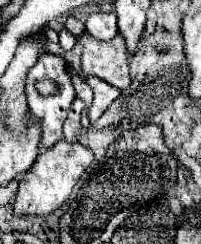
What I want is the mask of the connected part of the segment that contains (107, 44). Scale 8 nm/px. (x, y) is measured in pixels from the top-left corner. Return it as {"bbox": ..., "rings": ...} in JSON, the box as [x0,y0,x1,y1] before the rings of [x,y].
{"bbox":[77,33,129,89],"rings":[[[81,33],[77,41],[83,45],[81,69],[85,79],[99,77],[117,89],[129,87],[129,51],[121,35],[111,41],[97,41],[89,33]]]}

